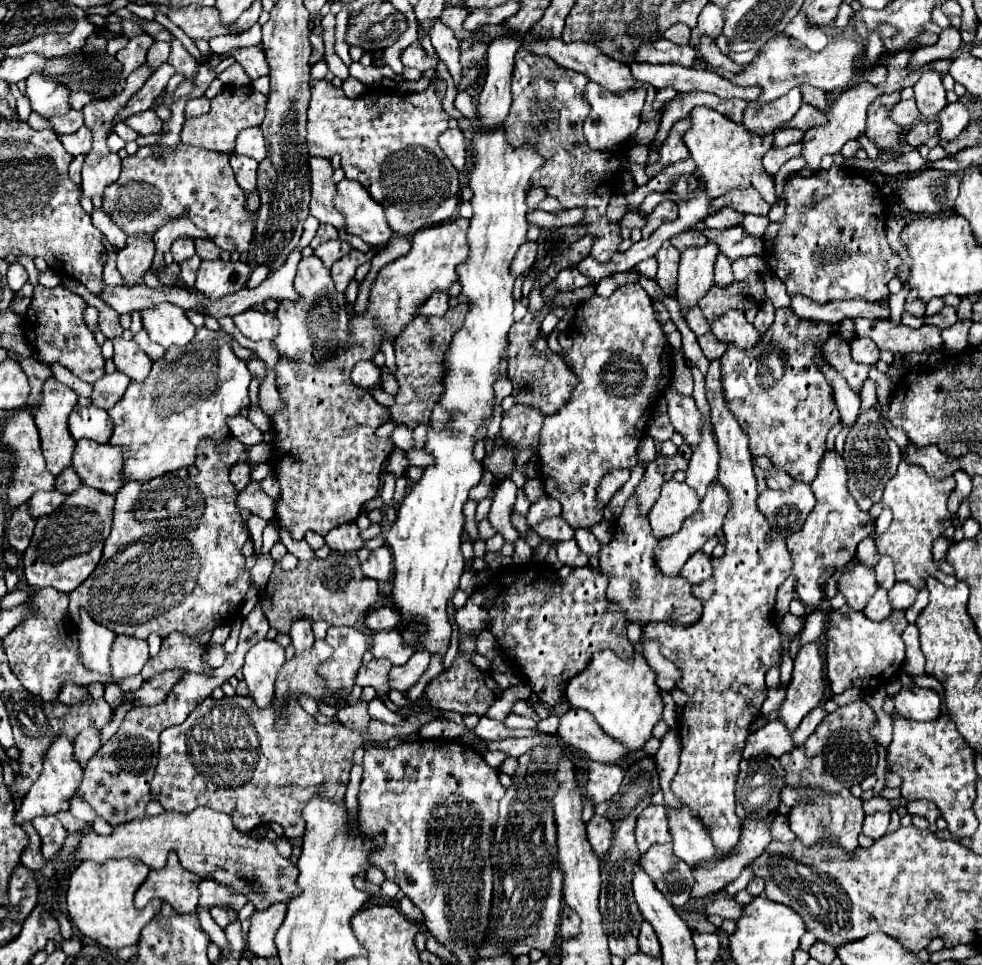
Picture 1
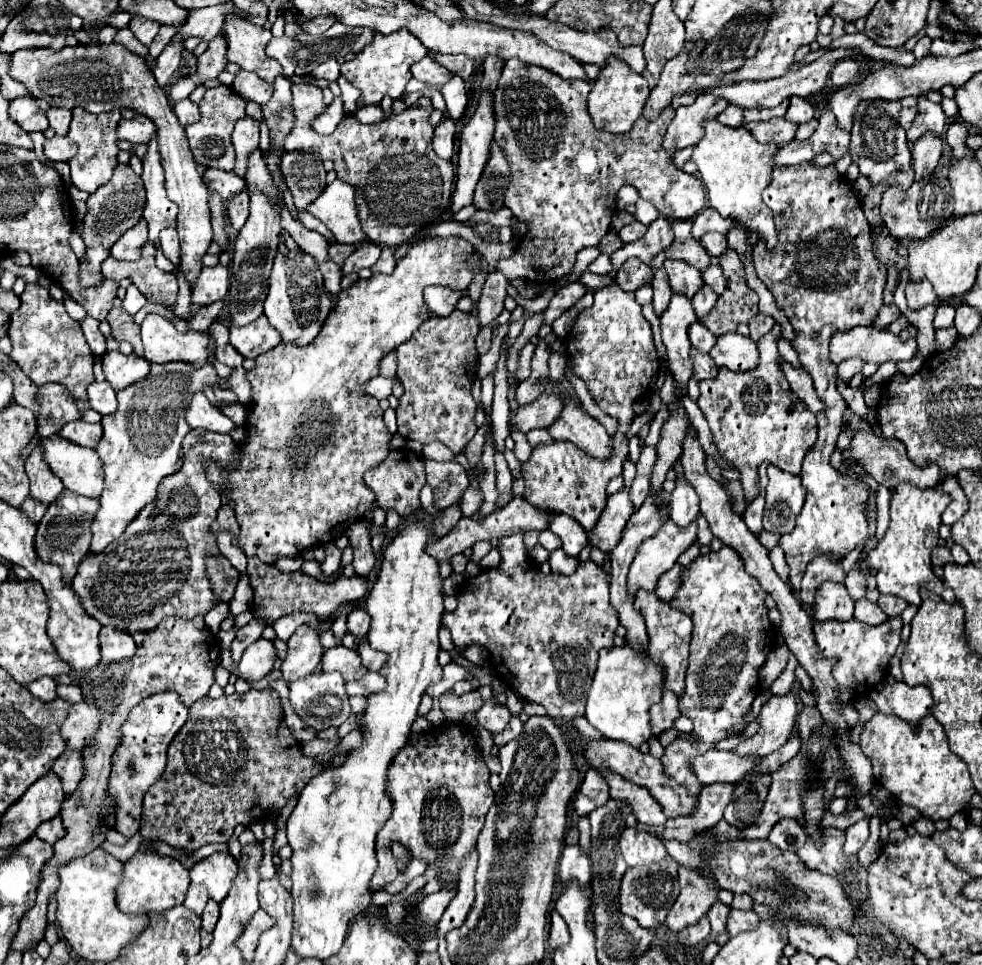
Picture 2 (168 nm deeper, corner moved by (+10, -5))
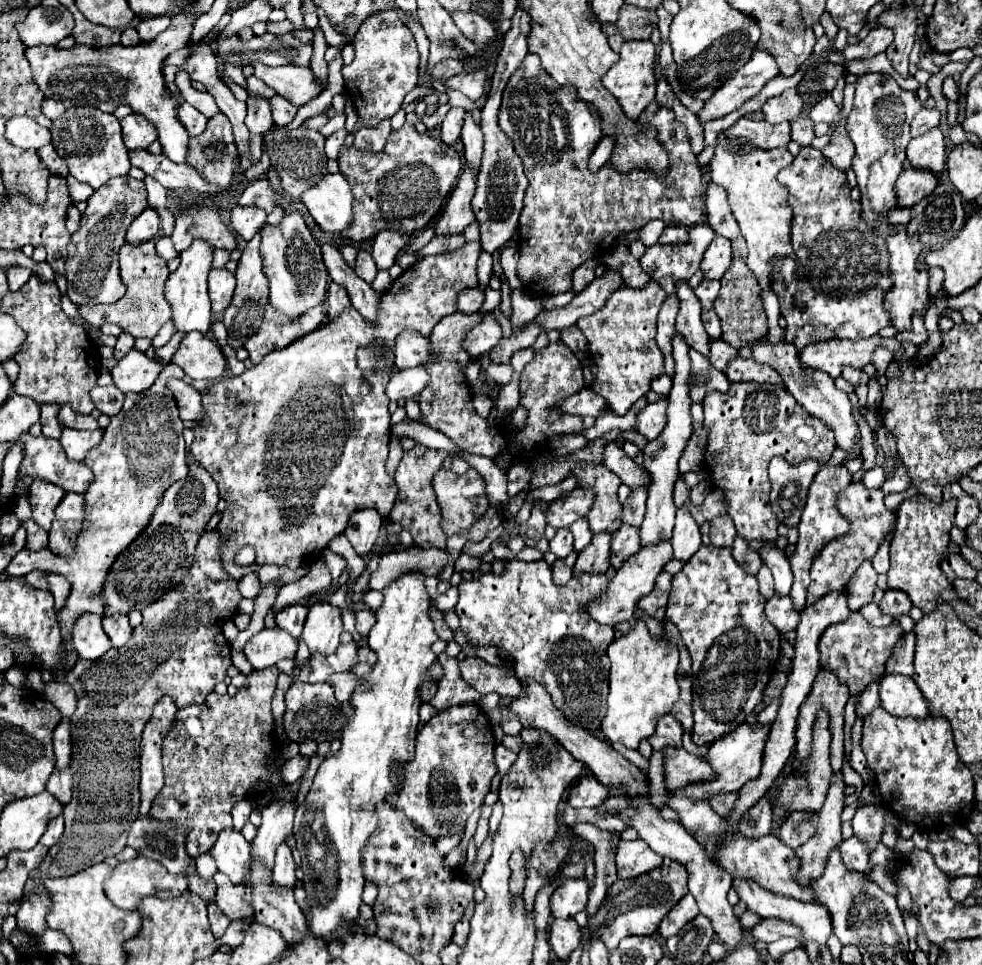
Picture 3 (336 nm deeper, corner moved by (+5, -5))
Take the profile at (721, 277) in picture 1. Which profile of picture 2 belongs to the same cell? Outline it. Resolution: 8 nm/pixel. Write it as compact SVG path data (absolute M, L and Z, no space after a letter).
M702 286L702 290L692 300L692 306L694 306L694 312L696 312L696 320L698 322L702 322L708 316L708 312L716 304L716 300L718 300L718 296L714 292L710 292L710 288Z

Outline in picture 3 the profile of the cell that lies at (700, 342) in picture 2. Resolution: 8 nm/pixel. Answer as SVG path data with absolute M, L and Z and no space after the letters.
M721 338L719 340L709 340L709 354L707 354L707 358L709 358L711 366L715 366L717 370L725 372L727 362L731 358L735 358L735 356L737 356L737 350L731 348L725 340L721 340Z

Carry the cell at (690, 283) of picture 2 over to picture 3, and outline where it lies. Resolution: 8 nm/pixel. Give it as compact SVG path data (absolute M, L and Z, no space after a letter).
M679 280L679 284L675 288L677 288L677 296L681 300L675 328L677 328L677 332L681 332L687 338L691 348L695 348L701 354L707 354L709 336L701 322L699 298L695 298L695 290L685 280Z

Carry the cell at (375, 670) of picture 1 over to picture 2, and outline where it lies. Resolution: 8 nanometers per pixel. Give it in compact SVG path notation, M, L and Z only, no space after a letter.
M336 646L324 652L322 656L322 670L326 666L326 672L340 672L344 680L358 680L368 670L362 666L362 660L356 650Z

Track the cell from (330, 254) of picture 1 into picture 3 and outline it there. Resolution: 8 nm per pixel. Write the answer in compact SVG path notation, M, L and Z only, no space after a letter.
M331 282L329 292L327 292L327 320L333 320L335 316L339 316L349 304L351 302L349 302L345 288L341 284Z

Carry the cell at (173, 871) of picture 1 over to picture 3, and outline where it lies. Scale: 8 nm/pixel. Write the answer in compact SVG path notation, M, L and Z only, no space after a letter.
M139 856L137 860L131 860L131 862L121 862L119 866L115 866L113 870L113 876L105 882L105 894L107 898L117 906L117 908L123 908L123 910L129 910L133 912L137 908L137 904L141 904L141 900L149 898L149 892L159 892L159 896L155 898L161 898L161 900L171 900L171 898L177 898L177 896L183 896L187 892L187 876L171 876L159 862L155 860L145 860L143 856Z

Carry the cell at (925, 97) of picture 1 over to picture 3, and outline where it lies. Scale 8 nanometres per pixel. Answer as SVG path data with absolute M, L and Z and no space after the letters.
M941 126L931 128L931 132L913 138L907 144L907 158L911 160L911 166L927 168L941 174L945 166L945 138Z

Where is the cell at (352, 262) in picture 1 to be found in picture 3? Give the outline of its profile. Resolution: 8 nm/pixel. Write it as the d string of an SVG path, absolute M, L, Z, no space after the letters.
M379 232L373 238L373 246L371 246L371 256L377 264L377 270L387 270L395 264L397 254L407 246L409 236L407 234L399 234L399 232Z

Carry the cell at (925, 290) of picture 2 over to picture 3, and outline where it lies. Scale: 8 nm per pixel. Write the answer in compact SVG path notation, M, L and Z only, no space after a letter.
M929 268L929 294L935 296L941 290L943 282L943 272L939 268Z

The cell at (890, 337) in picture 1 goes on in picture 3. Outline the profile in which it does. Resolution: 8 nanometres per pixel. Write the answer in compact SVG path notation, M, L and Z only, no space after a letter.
M871 336L865 340L825 340L819 344L805 346L803 352L799 354L799 360L805 368L817 368L827 372L829 376L837 378L843 370L843 366L853 366L853 368L863 368L871 364L871 356L877 348L887 348L893 354L903 354L903 344L895 338L881 338L881 336Z

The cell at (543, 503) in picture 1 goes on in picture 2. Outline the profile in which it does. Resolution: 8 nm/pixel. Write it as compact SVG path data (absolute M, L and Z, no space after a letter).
M522 534L498 540L496 548L502 554L500 564L496 568L482 570L476 578L466 580L458 592L456 610L444 614L444 624L452 634L452 642L456 646L480 642L490 652L490 668L494 674L500 676L500 680L504 680L504 684L518 692L524 700L542 704L550 718L570 722L576 716L584 716L598 652L612 646L612 636L618 628L618 614L608 596L610 576L592 560L580 562L576 572L570 576L544 576L538 564L526 558Z

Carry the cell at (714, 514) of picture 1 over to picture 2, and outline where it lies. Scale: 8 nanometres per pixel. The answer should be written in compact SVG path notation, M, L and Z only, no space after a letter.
M668 520L654 536L646 538L646 540L642 542L642 546L638 548L636 558L634 558L634 562L632 562L632 566L630 566L630 572L628 572L628 582L626 582L628 594L630 594L630 596L636 596L636 592L642 590L642 588L644 588L646 592L654 592L656 582L658 582L658 578L662 576L662 572L670 570L670 568L676 564L676 558L678 558L688 546L692 546L694 540L696 540L696 522L690 524L690 528L680 530L680 528L676 528L676 524L672 524L672 522Z

